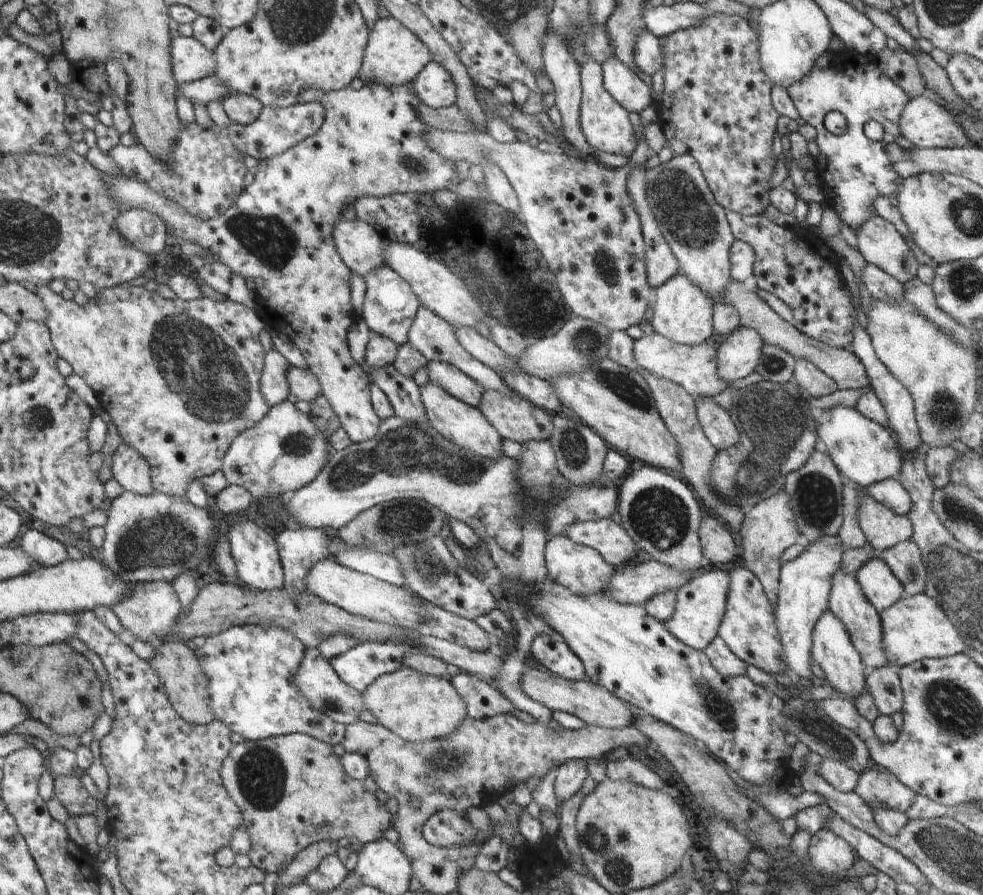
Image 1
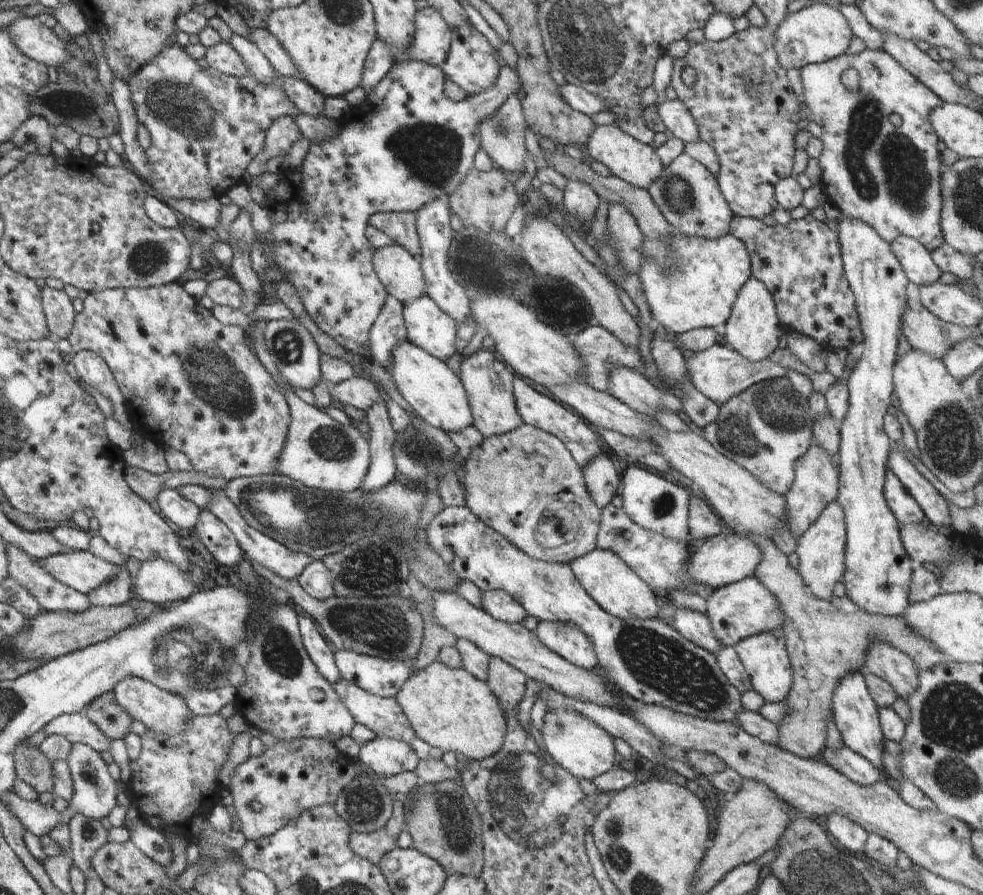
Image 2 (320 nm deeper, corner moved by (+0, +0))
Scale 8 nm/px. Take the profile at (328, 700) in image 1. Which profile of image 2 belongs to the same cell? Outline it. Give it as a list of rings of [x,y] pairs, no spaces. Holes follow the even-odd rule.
[[[340,679],[332,685],[356,723],[366,725],[378,737],[413,742],[417,734],[395,698],[376,696],[358,685]]]

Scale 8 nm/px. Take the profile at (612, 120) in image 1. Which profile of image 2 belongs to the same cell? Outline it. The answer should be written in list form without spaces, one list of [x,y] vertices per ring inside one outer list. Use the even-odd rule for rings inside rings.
[[[596,125],[590,140],[586,144],[587,153],[591,160],[602,162],[610,168],[614,176],[625,180],[632,186],[649,190],[653,182],[658,180],[665,166],[658,158],[656,151],[650,145],[645,145],[633,136],[626,134],[616,125]]]

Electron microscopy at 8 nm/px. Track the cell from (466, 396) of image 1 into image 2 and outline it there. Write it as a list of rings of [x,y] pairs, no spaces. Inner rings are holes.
[[[480,349],[468,356],[466,360],[462,358],[460,378],[467,392],[469,405],[472,408],[473,425],[484,437],[500,436],[512,432],[524,423],[518,412],[513,393],[515,375],[516,373],[492,350]]]

